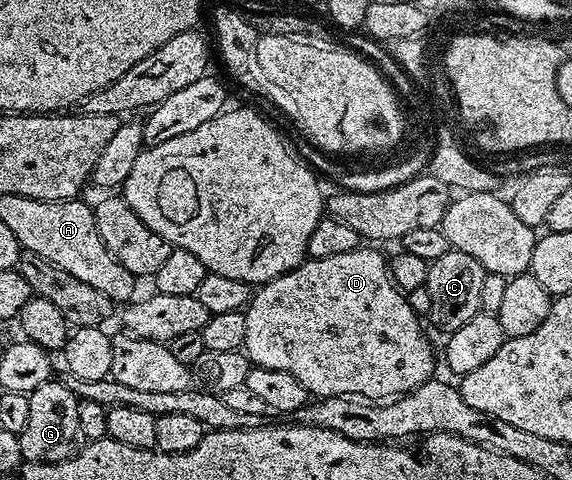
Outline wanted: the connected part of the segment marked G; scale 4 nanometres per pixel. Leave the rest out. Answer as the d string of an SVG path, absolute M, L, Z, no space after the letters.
M51 378L44 386L36 386L27 396L28 422L17 435L20 454L28 464L59 464L77 456L84 447L80 430L78 396L62 384L61 379Z

